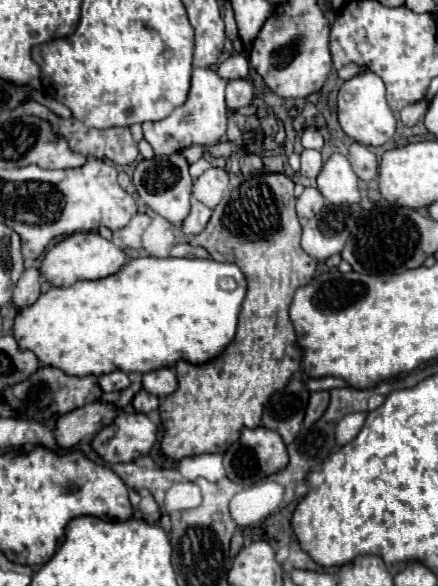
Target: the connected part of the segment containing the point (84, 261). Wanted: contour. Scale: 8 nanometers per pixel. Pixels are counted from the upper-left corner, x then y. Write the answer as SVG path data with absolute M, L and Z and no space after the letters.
M74 233L60 243L56 243L50 251L46 251L42 263L40 263L40 275L54 287L68 287L76 281L84 279L102 279L112 273L116 273L124 263L126 255L122 249L118 249L112 241L106 241L98 233Z

